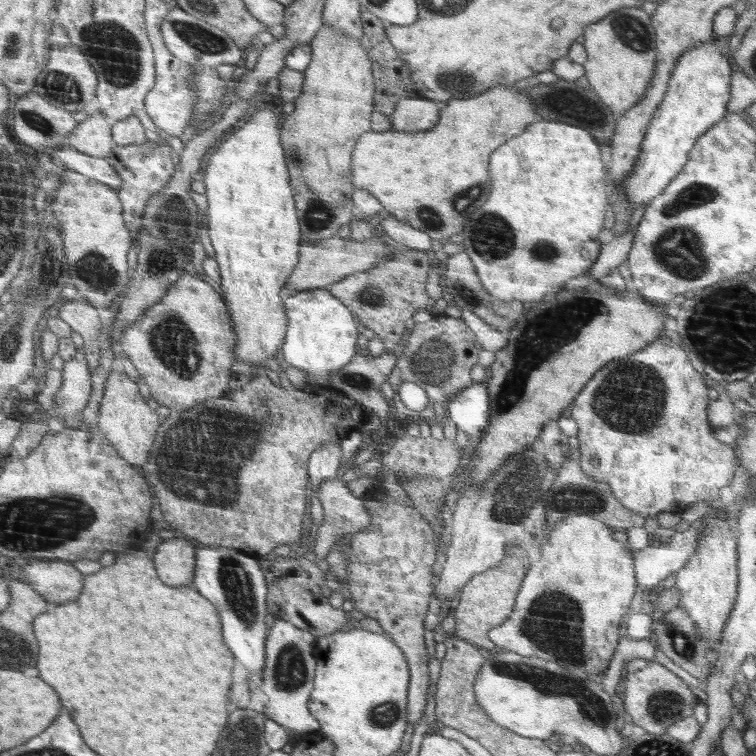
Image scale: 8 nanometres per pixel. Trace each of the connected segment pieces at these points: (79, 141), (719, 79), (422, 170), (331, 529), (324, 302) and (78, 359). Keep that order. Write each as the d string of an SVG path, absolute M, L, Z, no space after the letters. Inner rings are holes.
M96 111L79 124L68 144L92 156L107 158L116 147L113 130L114 124L108 115Z
M711 40L693 46L679 58L663 103L647 128L647 136L642 142L642 154L630 178L623 180L627 200L631 200L634 209L640 204L648 205L669 186L688 162L695 143L726 114L726 104L730 98L730 74L730 60L718 52Z
M496 86L480 98L448 101L439 122L430 130L370 130L368 136L361 137L364 140L360 140L360 144L355 144L353 188L365 188L392 217L425 232L430 238L446 242L454 234L462 233L468 216L486 202L492 190L488 178L490 154L506 140L524 132L524 124L532 120L541 118L536 118L534 104L524 94L508 86ZM466 122L470 122L470 130L464 128Z
M340 476L327 478L317 490L324 517L317 531L315 554L322 560L338 535L364 530L370 519L364 501L351 493Z
M326 289L296 291L288 296L284 308L287 310L288 327L280 347L281 363L306 372L311 383L322 387L330 385L332 374L342 371L355 358L358 326L354 324L354 313Z
M85 347L79 349L73 359L67 361L63 376L66 382L58 394L60 408L64 414L74 416L76 412L85 410L95 389Z

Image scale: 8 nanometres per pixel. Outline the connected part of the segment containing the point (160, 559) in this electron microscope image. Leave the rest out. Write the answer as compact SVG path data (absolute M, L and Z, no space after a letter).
M184 538L162 541L154 554L159 580L172 587L192 586L196 572L196 543Z

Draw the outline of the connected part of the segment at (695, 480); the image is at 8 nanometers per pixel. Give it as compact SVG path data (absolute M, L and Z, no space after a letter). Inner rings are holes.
M660 336L654 343L648 344L646 348L636 352L635 354L612 360L606 367L596 373L591 381L579 392L574 402L571 403L570 416L578 424L578 441L580 441L580 453L582 456L579 460L581 469L594 480L602 481L608 484L612 494L626 507L640 516L656 517L659 512L673 512L678 515L682 514L688 506L696 504L696 502L717 502L719 499L718 490L723 486L728 486L734 476L734 466L736 466L736 458L734 458L734 450L726 444L720 444L714 436L712 436L712 428L706 420L706 410L708 410L708 402L710 397L706 394L706 384L700 378L700 374L694 370L694 366L690 364L690 360L686 358L686 352L672 342L672 338L668 336ZM592 460L598 460L598 464L592 464Z

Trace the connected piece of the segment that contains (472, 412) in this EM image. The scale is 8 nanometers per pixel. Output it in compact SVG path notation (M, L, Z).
M485 381L476 382L445 406L447 419L454 421L458 429L472 438L473 443L486 435L490 416L488 395Z

